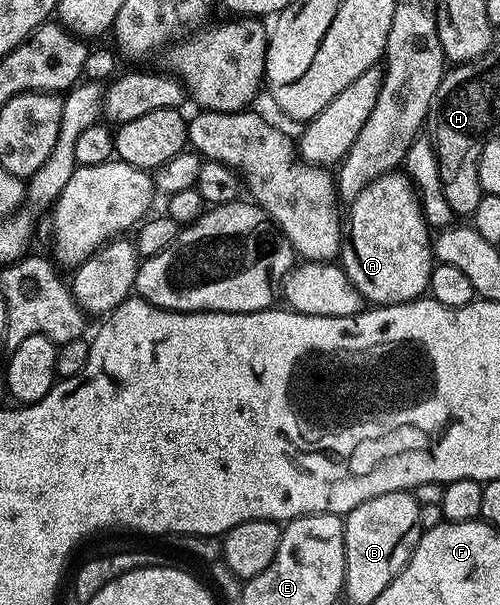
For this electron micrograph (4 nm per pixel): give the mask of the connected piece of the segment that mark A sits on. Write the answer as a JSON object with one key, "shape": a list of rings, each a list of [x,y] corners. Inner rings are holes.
{"shape":[[[393,170],[385,172],[384,175],[377,178],[374,182],[370,182],[370,186],[366,186],[366,190],[362,190],[362,194],[358,194],[350,201],[349,212],[346,212],[346,235],[343,237],[340,246],[339,263],[342,265],[348,281],[358,290],[358,294],[364,297],[365,301],[372,306],[383,306],[385,304],[405,304],[411,300],[421,299],[428,292],[428,283],[430,282],[430,274],[434,267],[434,257],[432,255],[433,233],[428,227],[428,223],[424,221],[424,211],[420,205],[420,197],[416,195],[416,190],[412,186],[411,180],[403,171]]]}

